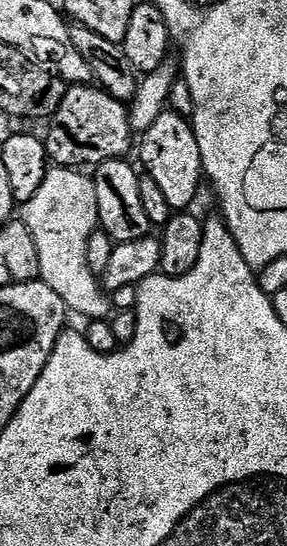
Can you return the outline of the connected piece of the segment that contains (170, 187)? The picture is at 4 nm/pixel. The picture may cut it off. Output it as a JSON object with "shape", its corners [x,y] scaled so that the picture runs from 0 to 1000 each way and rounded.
{"shape":[[[589,198],[537,220],[537,227],[523,227],[516,238],[498,240],[491,253],[502,255],[491,260],[484,255],[481,282],[488,275],[484,302],[495,311],[502,302],[498,317],[551,335],[551,344],[578,357],[578,374],[592,374],[603,388],[652,386],[697,348],[697,326],[704,333],[714,324],[704,278],[666,222]]]}

